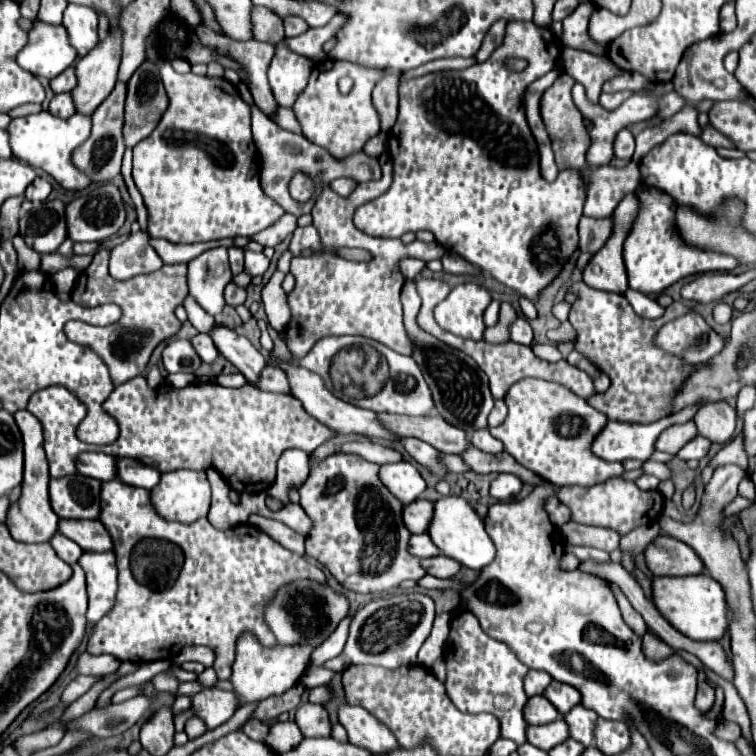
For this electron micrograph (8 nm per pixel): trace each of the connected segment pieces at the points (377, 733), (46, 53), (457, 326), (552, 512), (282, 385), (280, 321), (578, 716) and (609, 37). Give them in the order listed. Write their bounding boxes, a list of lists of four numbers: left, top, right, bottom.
[[338,702,398,754],[18,20,78,80],[434,282,492,340],[546,498,571,527],[258,366,290,394],[262,270,292,332],[564,706,598,746],[590,8,614,44]]

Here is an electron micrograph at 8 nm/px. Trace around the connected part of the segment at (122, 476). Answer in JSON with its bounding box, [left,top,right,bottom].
[118,458,160,490]

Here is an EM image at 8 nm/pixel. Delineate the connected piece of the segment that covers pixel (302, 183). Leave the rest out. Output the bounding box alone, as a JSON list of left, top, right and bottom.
[289,172,314,202]

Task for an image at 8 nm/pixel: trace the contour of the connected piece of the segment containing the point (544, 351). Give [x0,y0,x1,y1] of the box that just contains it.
[532,344,562,362]

